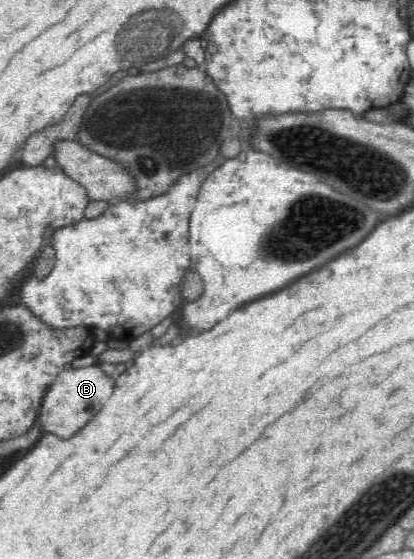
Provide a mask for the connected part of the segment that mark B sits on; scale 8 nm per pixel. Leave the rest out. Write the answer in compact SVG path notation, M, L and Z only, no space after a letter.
M97 362L92 366L61 371L43 398L39 411L41 429L61 439L73 437L73 433L85 427L85 424L88 424L104 406L113 391L115 380L115 377L104 373Z

